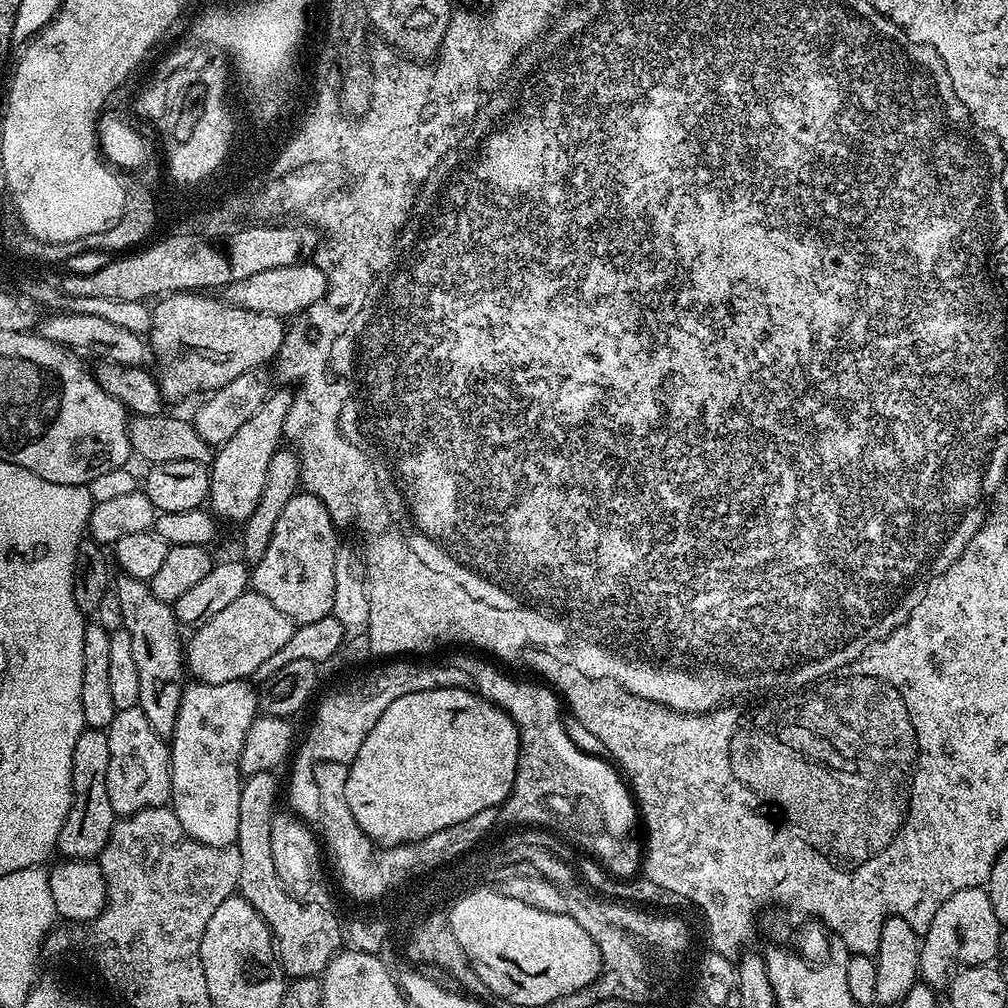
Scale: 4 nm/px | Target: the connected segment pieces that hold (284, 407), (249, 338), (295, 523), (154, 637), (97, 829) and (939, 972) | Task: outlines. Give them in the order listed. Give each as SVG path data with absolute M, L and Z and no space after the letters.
M275 389L257 412L238 428L238 432L217 449L209 469L208 499L217 519L242 524L254 512L265 488L270 458L278 450L278 442L284 436L285 420L292 405L292 397L290 390Z
M203 291L198 292L173 292L163 298L157 299L155 301L156 309L152 312L152 336L150 335L150 347L157 357L165 356L166 359L172 360L168 365L165 366L161 372L158 372L158 383L160 385L161 392L164 393L165 397L169 401L180 400L183 396L188 396L191 392L200 392L203 388L208 388L207 390L220 389L230 383L234 378L238 378L239 375L246 374L252 369L259 369L264 366L267 360L275 361L280 354L280 347L284 345L284 334L286 331L286 324L281 317L277 315L272 315L266 312L255 312L250 309L242 309L236 305L232 305L226 301L224 298L219 298L215 300L215 295L205 294Z
M306 491L292 496L278 518L278 526L274 526L274 534L270 546L266 548L266 554L255 561L251 569L251 591L262 594L262 598L267 598L274 606L278 606L278 610L282 610L282 614L289 616L297 625L318 622L318 618L333 615L335 552L338 547L336 532L338 533L338 526L330 518L320 499Z
M123 574L117 577L114 591L118 602L122 602L123 628L134 642L134 663L138 666L138 706L156 733L168 738L176 729L178 710L186 687L186 648L182 640L180 644L182 628L173 605L162 598L154 598L151 583Z
M85 727L74 742L72 759L72 809L62 826L56 847L61 857L71 860L95 861L106 846L112 826L118 817L110 806L106 790L106 770L110 770L110 742L103 728Z
M984 888L958 890L958 894L950 894L950 898L946 898L946 902L942 902L942 906L938 906L938 914L934 914L934 922L930 922L928 931L923 933L920 945L919 979L929 988L936 990L939 989L939 984L944 986L949 983L950 973L953 971L952 960L957 960L957 965L960 966L988 964L995 961L992 959L997 959L1000 956L998 938L1001 927L998 918L994 918L994 910L990 906L990 898Z

